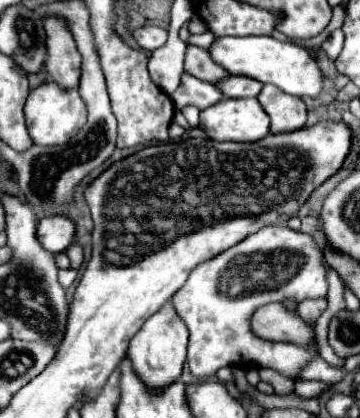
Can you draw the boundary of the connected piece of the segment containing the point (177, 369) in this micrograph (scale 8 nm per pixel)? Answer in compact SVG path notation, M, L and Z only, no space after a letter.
M166 303L132 337L126 357L130 359L134 373L142 377L144 385L148 385L152 391L162 391L180 379L184 361L186 361L186 343L188 343L186 327L174 313L174 307Z

